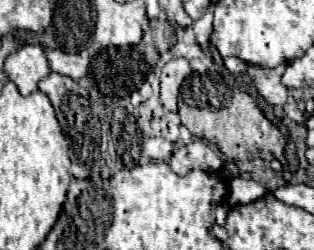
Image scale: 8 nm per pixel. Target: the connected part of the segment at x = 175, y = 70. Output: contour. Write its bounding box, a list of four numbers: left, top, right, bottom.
[161,57,191,111]

